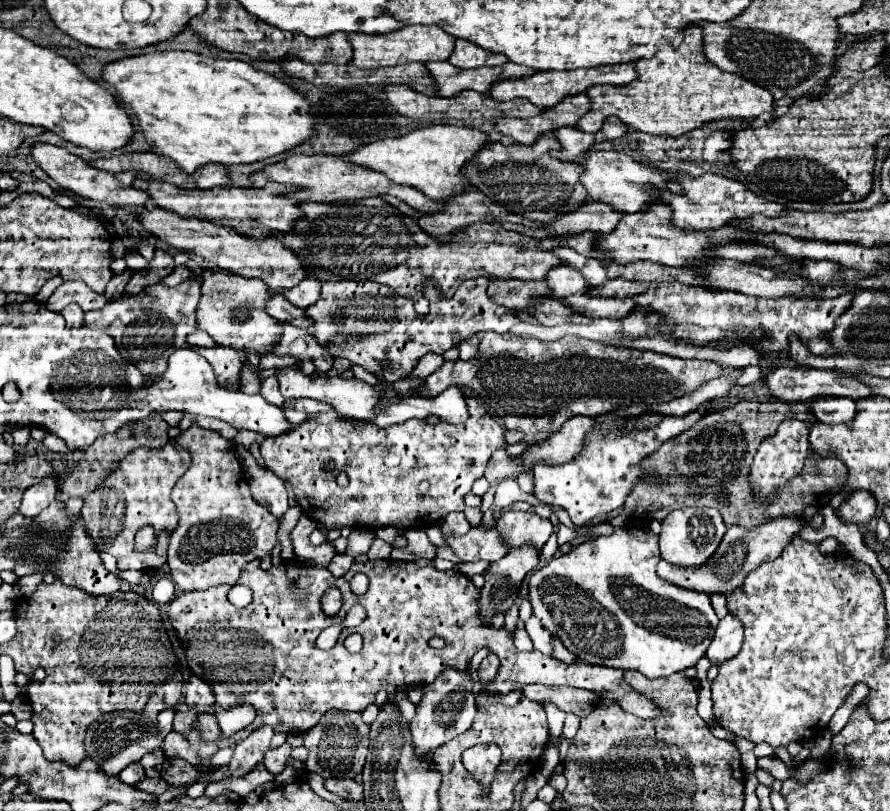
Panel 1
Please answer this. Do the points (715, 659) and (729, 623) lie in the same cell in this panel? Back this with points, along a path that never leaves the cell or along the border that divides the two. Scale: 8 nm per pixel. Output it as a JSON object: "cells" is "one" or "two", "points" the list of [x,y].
{"cells":"one","points":[[723,641]]}

